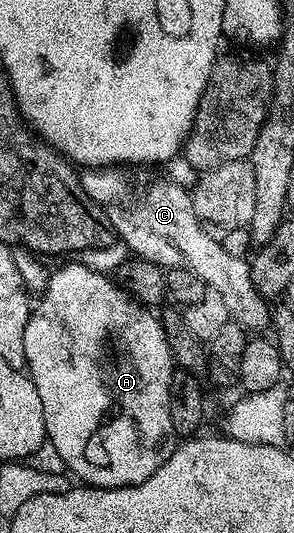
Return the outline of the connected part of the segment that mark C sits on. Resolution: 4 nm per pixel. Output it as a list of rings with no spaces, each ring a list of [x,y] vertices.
[[[105,166],[88,168],[79,175],[80,187],[106,212],[115,237],[132,249],[137,258],[169,270],[194,272],[205,287],[214,289],[226,300],[231,321],[248,332],[260,332],[269,325],[270,306],[265,295],[252,283],[252,270],[243,257],[230,256],[221,239],[206,229],[194,212],[191,193],[163,173],[148,168]]]

